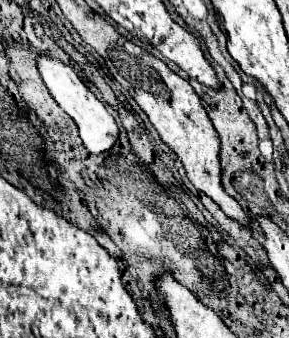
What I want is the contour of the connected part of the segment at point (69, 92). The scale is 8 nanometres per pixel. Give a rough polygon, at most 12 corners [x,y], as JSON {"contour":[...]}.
{"contour":[[36,56],[50,96],[90,154],[110,150],[118,124],[68,64]]}

